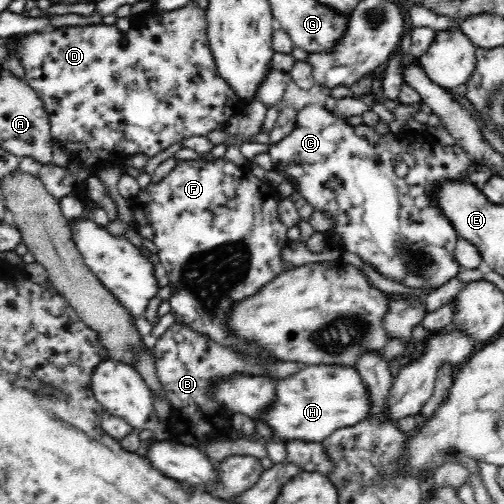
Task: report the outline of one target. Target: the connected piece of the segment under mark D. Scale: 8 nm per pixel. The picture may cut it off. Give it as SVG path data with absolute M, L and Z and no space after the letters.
M190 1L184 8L162 12L155 8L154 16L148 17L148 24L140 28L130 28L126 32L118 29L118 26L104 24L95 19L87 26L68 26L62 27L48 34L32 33L26 35L17 48L17 56L25 69L25 82L40 96L44 102L45 112L49 114L49 132L52 133L53 140L66 150L72 162L85 163L94 167L112 164L112 154L128 156L142 153L151 157L158 152L162 152L170 144L180 142L184 138L192 136L206 136L208 132L222 128L223 125L232 118L240 105L236 93L225 83L225 80L217 72L216 61L213 60L212 49L208 44L206 10L199 8L194 2Z

